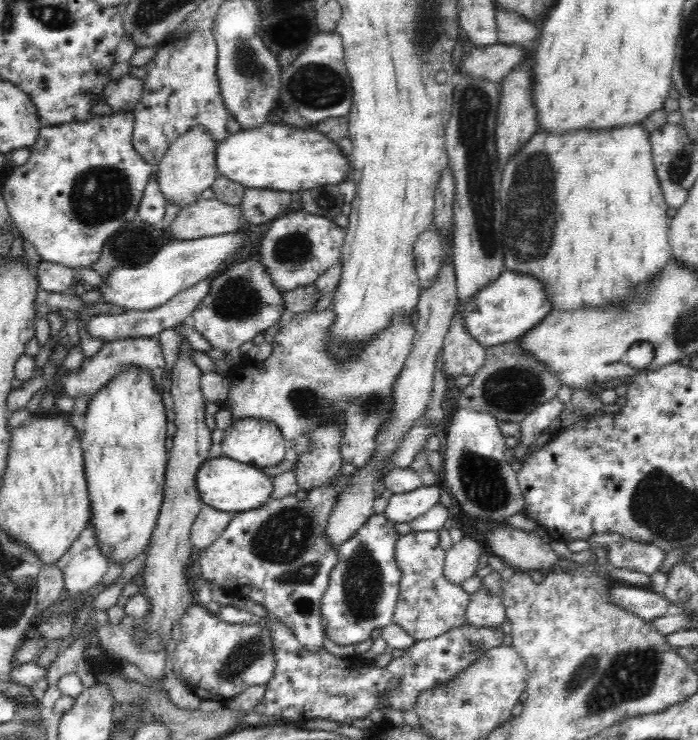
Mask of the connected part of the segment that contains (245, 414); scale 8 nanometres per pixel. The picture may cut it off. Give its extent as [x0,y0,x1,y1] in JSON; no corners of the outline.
[223,306,416,470]

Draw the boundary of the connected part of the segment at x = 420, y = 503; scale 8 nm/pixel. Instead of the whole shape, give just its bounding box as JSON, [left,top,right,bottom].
[384,485,441,524]

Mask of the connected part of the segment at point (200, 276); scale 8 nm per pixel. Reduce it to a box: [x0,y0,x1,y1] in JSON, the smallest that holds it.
[95,229,244,311]

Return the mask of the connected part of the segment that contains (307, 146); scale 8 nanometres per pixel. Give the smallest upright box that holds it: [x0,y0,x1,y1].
[214,121,352,193]

